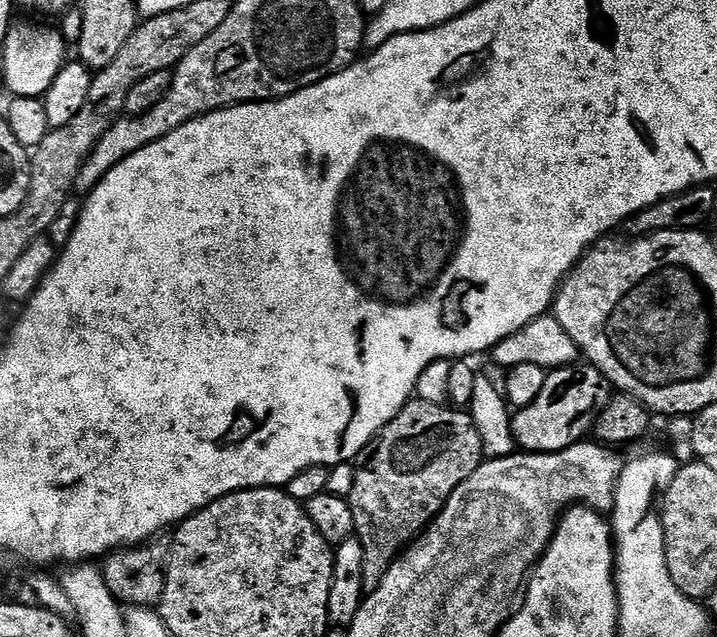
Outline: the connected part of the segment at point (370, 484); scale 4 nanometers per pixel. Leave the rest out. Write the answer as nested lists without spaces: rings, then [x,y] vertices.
[[[413,398],[384,427],[363,457],[364,465],[356,468],[354,490],[347,496],[354,510],[356,536],[364,547],[365,593],[373,592],[386,578],[386,570],[390,570],[397,556],[435,520],[450,494],[485,459],[475,422],[467,411],[456,406]]]

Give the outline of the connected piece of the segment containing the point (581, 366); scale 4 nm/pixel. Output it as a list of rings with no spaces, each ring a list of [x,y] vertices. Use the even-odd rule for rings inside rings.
[[[577,362],[551,369],[545,375],[542,390],[538,390],[538,398],[512,416],[513,438],[525,453],[566,450],[593,431],[596,419],[611,403],[613,395],[611,382],[592,364]]]

